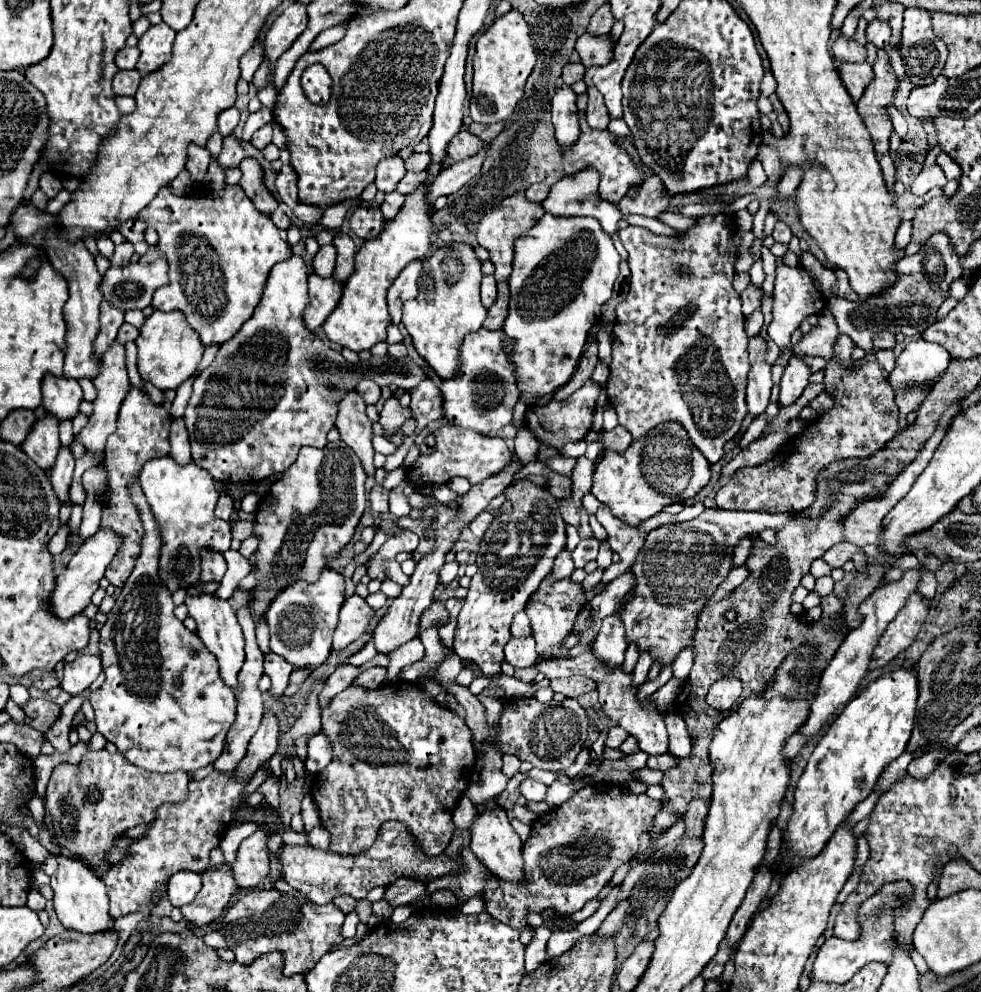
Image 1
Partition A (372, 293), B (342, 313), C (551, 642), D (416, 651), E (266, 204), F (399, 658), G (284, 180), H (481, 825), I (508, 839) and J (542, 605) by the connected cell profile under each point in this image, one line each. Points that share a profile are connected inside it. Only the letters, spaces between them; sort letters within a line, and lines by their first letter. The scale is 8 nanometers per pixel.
A B
C J
D F
E
G
H I

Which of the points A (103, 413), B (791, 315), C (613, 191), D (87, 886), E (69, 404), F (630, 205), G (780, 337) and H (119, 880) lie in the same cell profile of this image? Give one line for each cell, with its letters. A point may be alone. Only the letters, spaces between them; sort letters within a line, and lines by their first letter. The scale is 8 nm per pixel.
A
B G
C
D
E
F
H

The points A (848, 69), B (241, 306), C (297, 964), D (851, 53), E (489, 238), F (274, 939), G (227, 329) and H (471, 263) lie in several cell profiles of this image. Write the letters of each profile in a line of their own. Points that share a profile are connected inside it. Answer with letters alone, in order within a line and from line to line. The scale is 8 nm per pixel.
A
B G
C F
D
E
H

